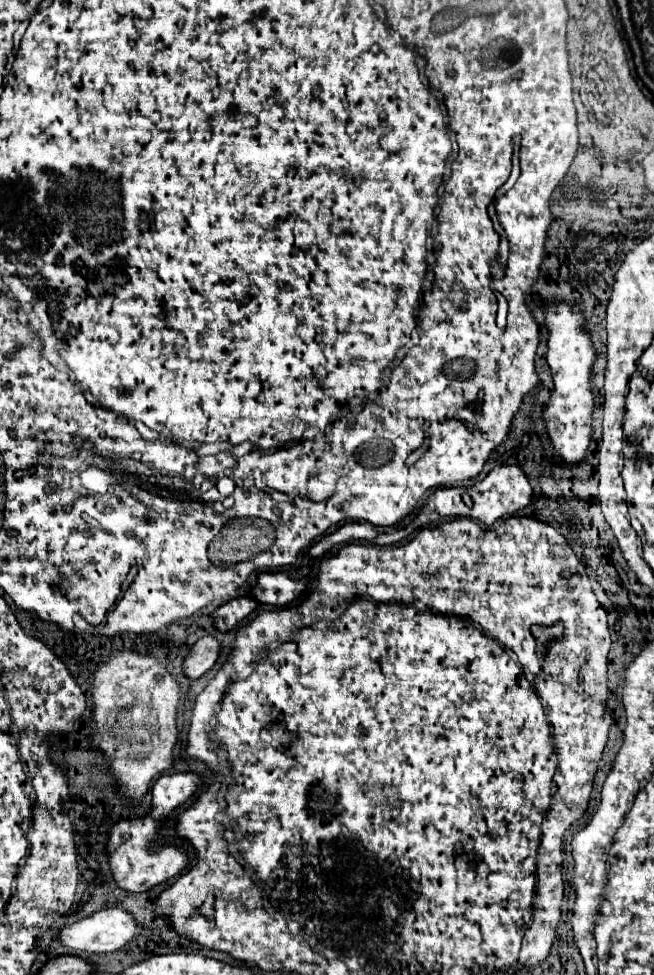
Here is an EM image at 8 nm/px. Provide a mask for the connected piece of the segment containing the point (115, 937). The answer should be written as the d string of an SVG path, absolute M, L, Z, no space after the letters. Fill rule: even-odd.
M103 908L75 924L65 924L59 930L57 940L75 954L107 954L121 950L137 934L137 930L139 926L135 924L135 918L129 912L123 912L119 908Z

